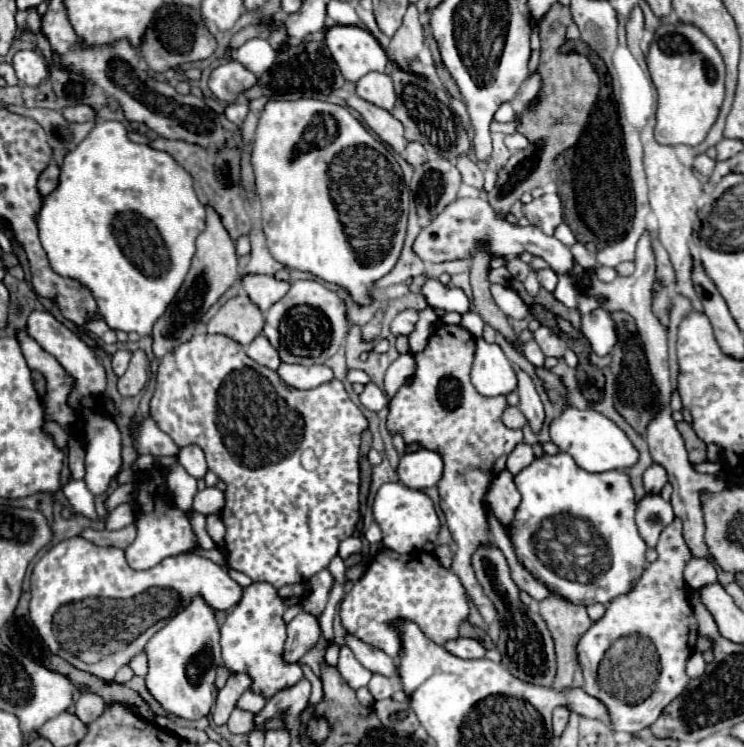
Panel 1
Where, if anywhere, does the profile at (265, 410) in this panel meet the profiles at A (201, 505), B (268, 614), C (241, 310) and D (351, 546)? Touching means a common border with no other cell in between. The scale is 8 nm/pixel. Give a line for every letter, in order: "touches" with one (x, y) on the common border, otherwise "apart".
A: touches (223, 502)
B: touches (267, 582)
C: touches (226, 336)
D: touches (341, 542)

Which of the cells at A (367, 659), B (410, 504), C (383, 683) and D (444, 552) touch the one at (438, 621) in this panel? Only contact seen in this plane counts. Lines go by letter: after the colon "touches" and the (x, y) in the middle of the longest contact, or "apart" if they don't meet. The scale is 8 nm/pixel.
A: touches (372, 645)
B: touches (400, 552)
C: apart
D: touches (440, 561)

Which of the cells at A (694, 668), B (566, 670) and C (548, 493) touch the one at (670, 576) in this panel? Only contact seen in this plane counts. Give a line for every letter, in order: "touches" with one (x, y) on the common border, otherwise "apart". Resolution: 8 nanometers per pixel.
A: touches (686, 663)
B: touches (577, 654)
C: touches (631, 590)

